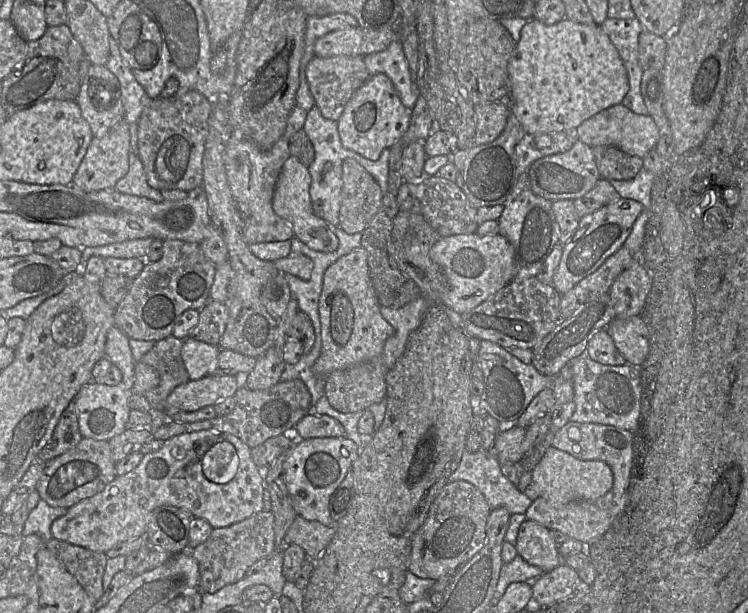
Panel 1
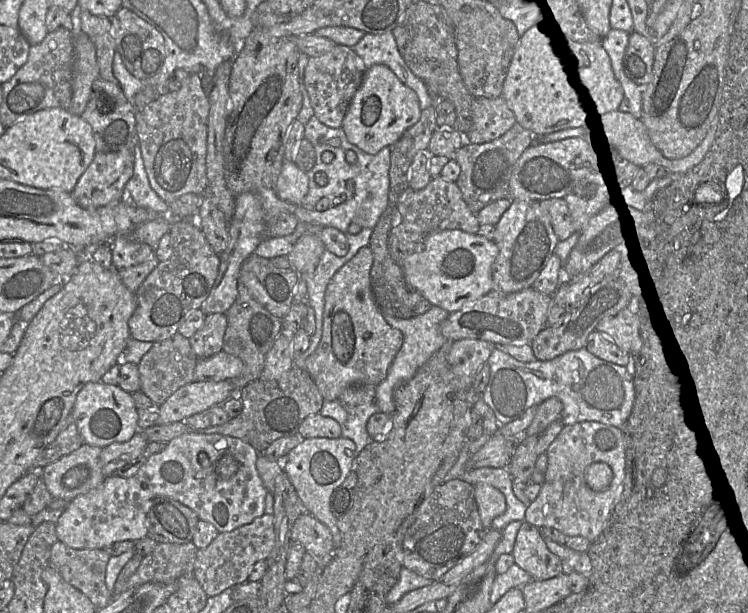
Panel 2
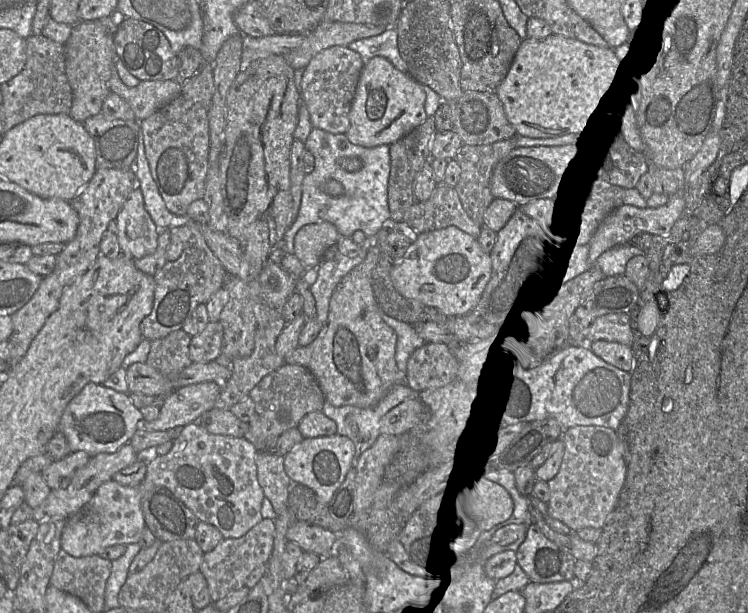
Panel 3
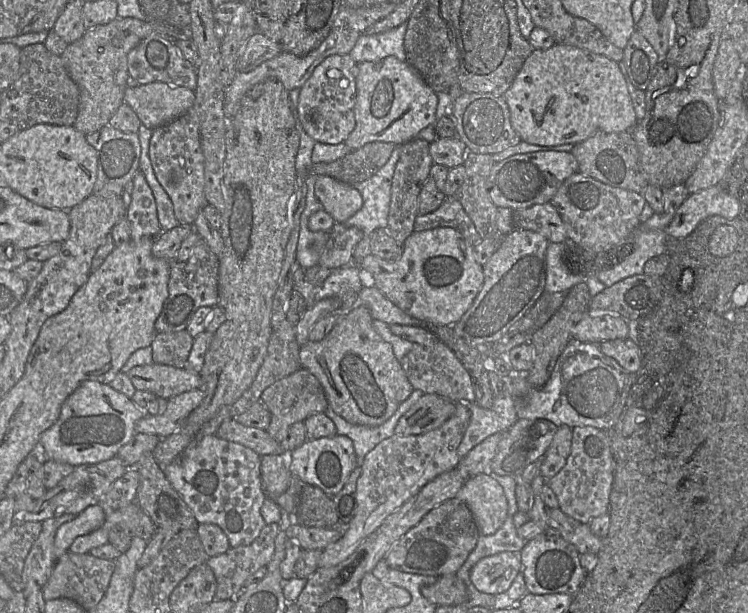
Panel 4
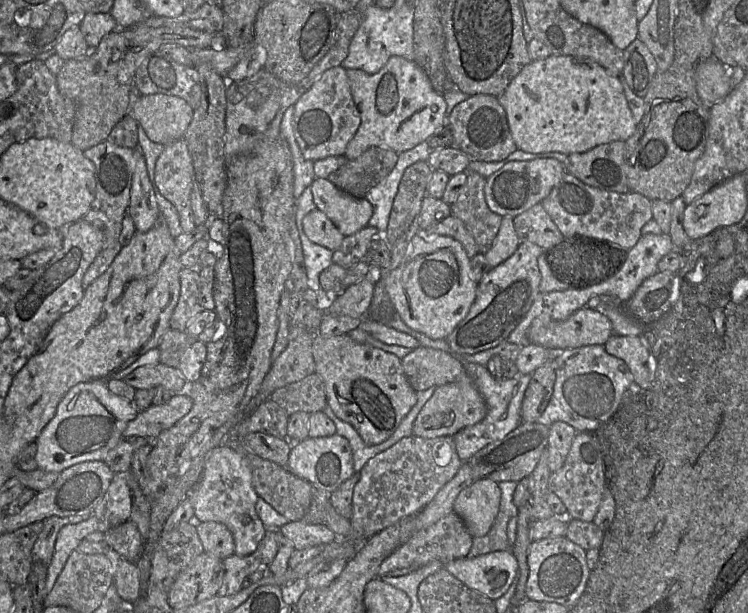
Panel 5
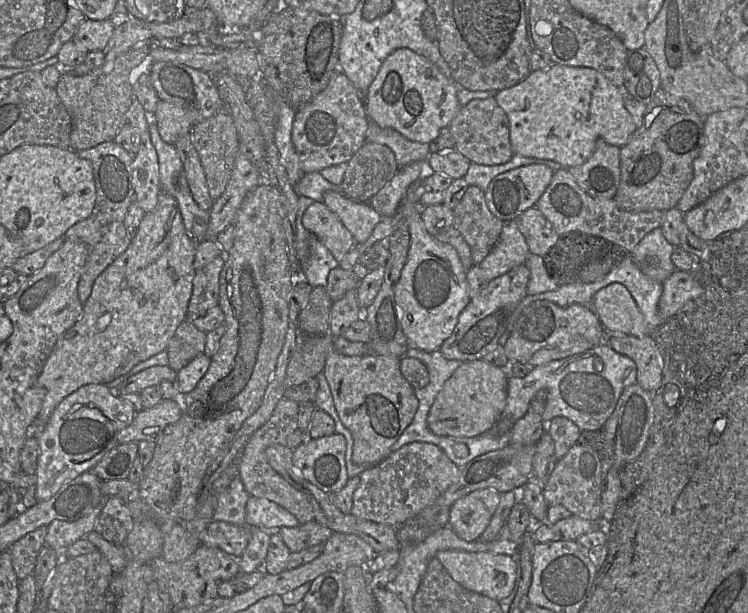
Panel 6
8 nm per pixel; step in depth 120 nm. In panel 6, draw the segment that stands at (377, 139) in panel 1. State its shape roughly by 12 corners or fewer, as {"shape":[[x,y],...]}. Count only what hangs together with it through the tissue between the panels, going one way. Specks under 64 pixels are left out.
{"shape":[[399,48],[363,102],[369,120],[430,143],[462,107],[429,59]]}

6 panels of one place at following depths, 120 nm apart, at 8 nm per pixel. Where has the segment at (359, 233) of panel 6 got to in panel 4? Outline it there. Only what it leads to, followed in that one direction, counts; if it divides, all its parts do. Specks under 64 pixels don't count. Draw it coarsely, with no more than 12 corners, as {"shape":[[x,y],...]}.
{"shape":[[318,175],[315,196],[336,223],[363,206],[353,186]]}

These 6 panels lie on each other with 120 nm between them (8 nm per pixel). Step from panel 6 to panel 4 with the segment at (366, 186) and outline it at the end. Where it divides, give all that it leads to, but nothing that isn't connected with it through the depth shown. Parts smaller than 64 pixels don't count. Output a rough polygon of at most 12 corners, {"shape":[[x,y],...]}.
{"shape":[[368,143],[309,174],[354,187],[382,168],[395,148]]}

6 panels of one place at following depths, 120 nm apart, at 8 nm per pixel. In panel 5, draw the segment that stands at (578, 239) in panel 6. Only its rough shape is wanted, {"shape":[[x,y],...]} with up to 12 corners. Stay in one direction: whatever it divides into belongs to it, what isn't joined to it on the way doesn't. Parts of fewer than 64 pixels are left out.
{"shape":[[565,237],[545,251],[553,276],[584,289],[614,276],[627,250]]}

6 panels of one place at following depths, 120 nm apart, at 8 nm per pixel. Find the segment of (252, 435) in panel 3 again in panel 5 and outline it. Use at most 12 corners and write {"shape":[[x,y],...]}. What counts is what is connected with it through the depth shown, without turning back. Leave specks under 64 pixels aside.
{"shape":[[316,372],[276,389],[269,399],[289,416],[327,405]]}

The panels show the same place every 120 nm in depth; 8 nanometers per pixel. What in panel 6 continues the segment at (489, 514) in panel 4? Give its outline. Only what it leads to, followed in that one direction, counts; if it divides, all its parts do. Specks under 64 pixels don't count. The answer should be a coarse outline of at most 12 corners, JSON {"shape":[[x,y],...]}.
{"shape":[[483,488],[456,500],[448,526],[479,539],[500,500]]}

